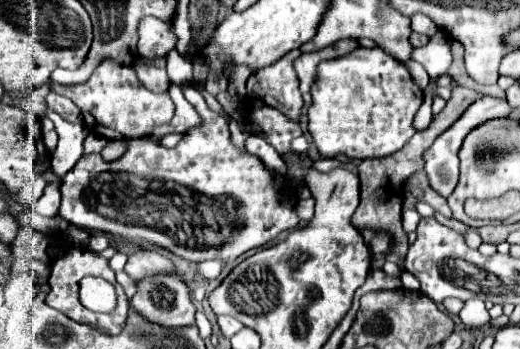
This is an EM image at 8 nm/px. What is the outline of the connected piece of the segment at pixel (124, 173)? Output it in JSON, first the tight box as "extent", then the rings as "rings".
{"extent":[58,49,300,263],"rings":[[[172,49],[166,59],[170,81],[182,89],[188,103],[202,115],[204,127],[190,129],[174,149],[166,149],[150,139],[134,139],[126,141],[128,151],[118,161],[106,163],[98,153],[82,157],[64,179],[58,215],[76,227],[98,229],[114,237],[166,247],[174,255],[194,263],[206,259],[222,259],[228,263],[248,249],[268,247],[284,240],[298,227],[300,219],[296,217],[294,203],[290,205],[290,195],[286,191],[280,193],[282,177],[268,169],[258,157],[232,147],[226,119],[210,111],[200,91],[190,85],[194,79],[192,61],[184,59],[176,49]]]}

